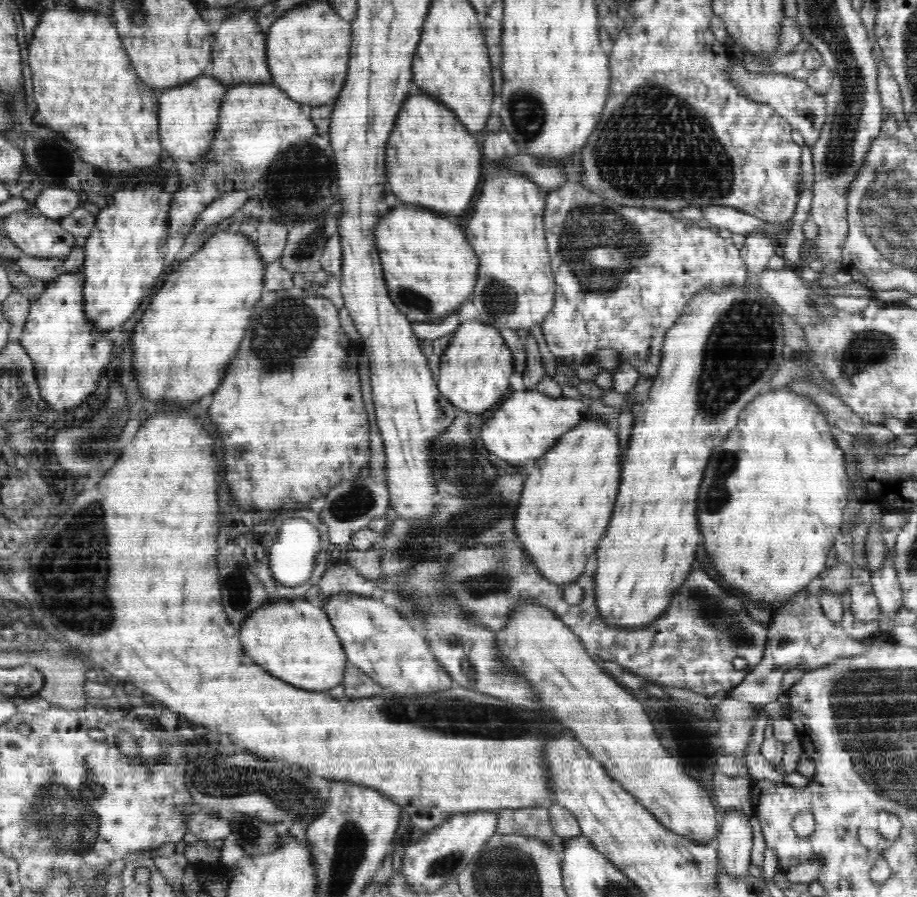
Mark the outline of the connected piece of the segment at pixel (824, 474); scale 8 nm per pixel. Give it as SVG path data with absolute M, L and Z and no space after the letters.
M786 387L772 388L770 391L758 395L745 406L736 426L730 431L726 440L723 440L710 455L706 470L703 471L702 484L700 484L698 499L695 503L695 514L698 514L702 536L706 540L706 552L714 560L714 566L724 576L724 580L730 582L732 586L736 586L742 594L746 594L752 600L760 600L760 602L790 600L792 596L796 596L796 592L806 588L806 584L810 584L814 578L822 576L822 572L826 570L826 558L828 558L830 548L834 546L836 536L841 532L842 524L845 525L845 509L849 501L846 463L830 426L831 424L812 399L798 395Z

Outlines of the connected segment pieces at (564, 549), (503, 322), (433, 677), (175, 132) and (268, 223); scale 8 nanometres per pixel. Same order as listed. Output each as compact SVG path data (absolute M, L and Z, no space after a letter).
M608 421L581 422L557 444L535 460L540 474L526 478L516 514L516 535L534 568L546 580L564 585L584 572L588 556L596 552L610 524L623 462L617 425Z
M492 172L482 184L474 212L466 224L465 236L479 260L477 284L470 299L479 312L478 319L488 326L499 329L532 328L542 324L554 308L555 278L550 266L543 223L546 198L542 189L519 172Z
M340 593L332 596L328 601L321 604L330 614L330 622L334 624L335 633L338 634L348 662L358 667L362 672L366 672L382 689L390 689L390 692L400 694L430 694L448 690L454 686L450 674L445 667L438 663L433 651L430 651L430 644L425 638L425 634L420 629L414 629L414 625L408 622L393 607L382 602L382 598L361 597L352 593Z
M210 73L194 78L194 82L176 85L166 89L158 98L160 102L160 142L170 154L172 160L201 160L206 152L212 149L217 132L218 117L221 114L221 104L227 91L226 85L214 78Z
M265 217L258 221L256 235L255 244L264 264L279 260L287 243L288 229L286 225Z

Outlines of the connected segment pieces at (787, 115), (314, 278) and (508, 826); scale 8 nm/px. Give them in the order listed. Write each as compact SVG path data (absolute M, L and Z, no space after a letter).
M736 53L729 54L731 66L731 80L738 87L738 91L744 96L752 99L753 101L770 105L786 122L791 124L794 130L799 130L805 138L805 146L811 150L812 145L819 139L822 127L826 122L827 112L825 97L816 93L810 85L808 85L803 75L785 75L784 73L749 73L744 69L745 64L739 61Z
M323 268L316 272L293 273L293 284L307 294L330 300L338 310L345 307L340 276L332 275Z
M537 806L526 807L525 809L500 809L496 813L498 814L496 833L535 837L550 843L550 847L556 849L560 855L561 862L565 840L556 837L551 827L549 809Z

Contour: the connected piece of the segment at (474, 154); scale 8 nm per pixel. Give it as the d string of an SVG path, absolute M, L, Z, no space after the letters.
M418 91L402 103L402 112L398 114L398 122L390 134L390 142L386 144L386 174L390 192L394 192L402 204L428 208L452 219L460 217L468 208L468 202L482 180L480 172L485 165L476 138L462 126L462 122L458 122L458 118L454 118L454 114L450 114L450 110L446 110L446 106Z

